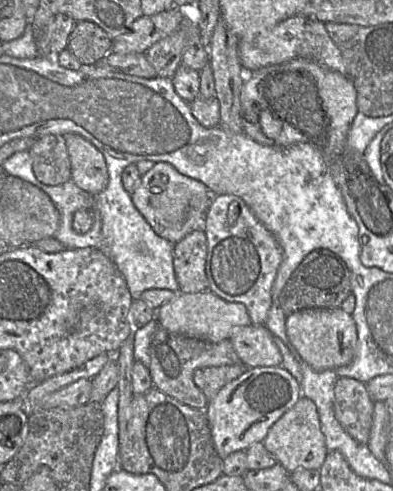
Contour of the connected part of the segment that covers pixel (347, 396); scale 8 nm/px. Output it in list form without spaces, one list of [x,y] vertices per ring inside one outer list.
[[[348,377],[337,379],[334,386],[334,414],[344,431],[358,443],[368,442],[374,402],[364,383]]]

